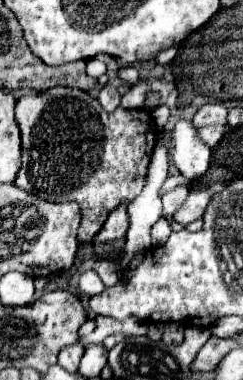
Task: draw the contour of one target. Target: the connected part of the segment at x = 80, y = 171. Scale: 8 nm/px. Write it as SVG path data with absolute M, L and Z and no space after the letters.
M54 87L38 95L24 95L16 103L16 123L22 133L22 167L16 175L16 185L46 201L76 201L82 209L78 241L92 241L102 229L108 213L118 205L130 203L144 187L148 163L154 151L158 127L146 109L118 107L106 113L96 97L80 89Z

